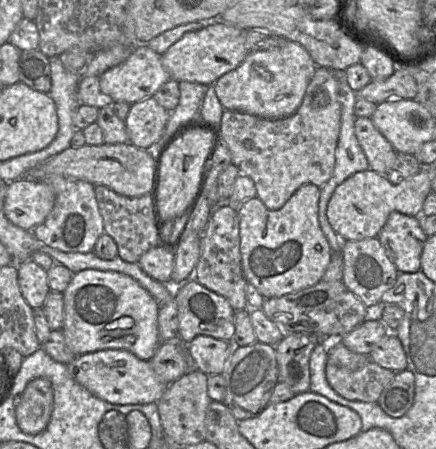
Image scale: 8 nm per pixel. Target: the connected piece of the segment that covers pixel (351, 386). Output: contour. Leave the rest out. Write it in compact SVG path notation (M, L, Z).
M369 361L362 368L350 371L333 363L327 362L326 379L333 390L347 400L361 401L367 403L377 402L382 391L392 382L395 372Z

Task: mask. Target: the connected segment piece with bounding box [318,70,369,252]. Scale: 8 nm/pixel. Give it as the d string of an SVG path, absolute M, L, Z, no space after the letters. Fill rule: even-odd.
M345 70L331 71L338 83L338 99L341 104L340 133L335 151L335 165L333 172L329 180L320 188L318 220L332 252L342 252L343 240L335 233L328 221L327 206L336 187L351 175L368 170L369 164L354 132L354 122L356 120L354 115L354 105L357 100L357 93L350 88Z

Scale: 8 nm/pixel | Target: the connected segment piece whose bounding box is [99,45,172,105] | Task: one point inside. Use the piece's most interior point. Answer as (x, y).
(142, 73)

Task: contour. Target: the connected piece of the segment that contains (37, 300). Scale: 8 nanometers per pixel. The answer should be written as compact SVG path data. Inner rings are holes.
M31 259L17 265L18 284L21 294L32 309L42 308L51 291L47 281L47 271Z

